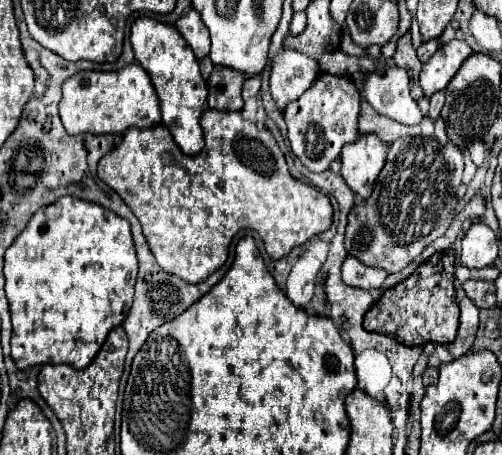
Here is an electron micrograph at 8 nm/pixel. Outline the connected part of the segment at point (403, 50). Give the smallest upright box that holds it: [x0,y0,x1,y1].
[394,33,424,101]

